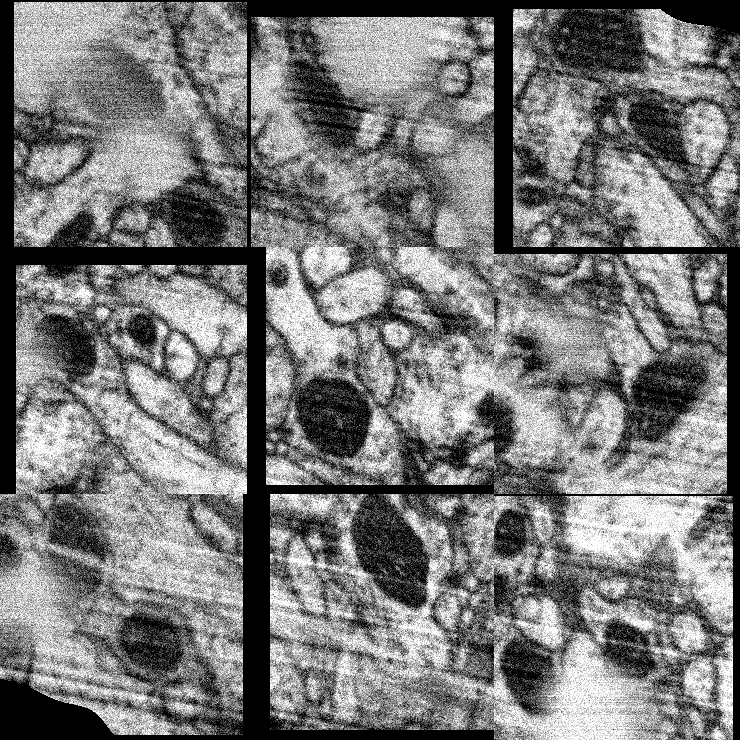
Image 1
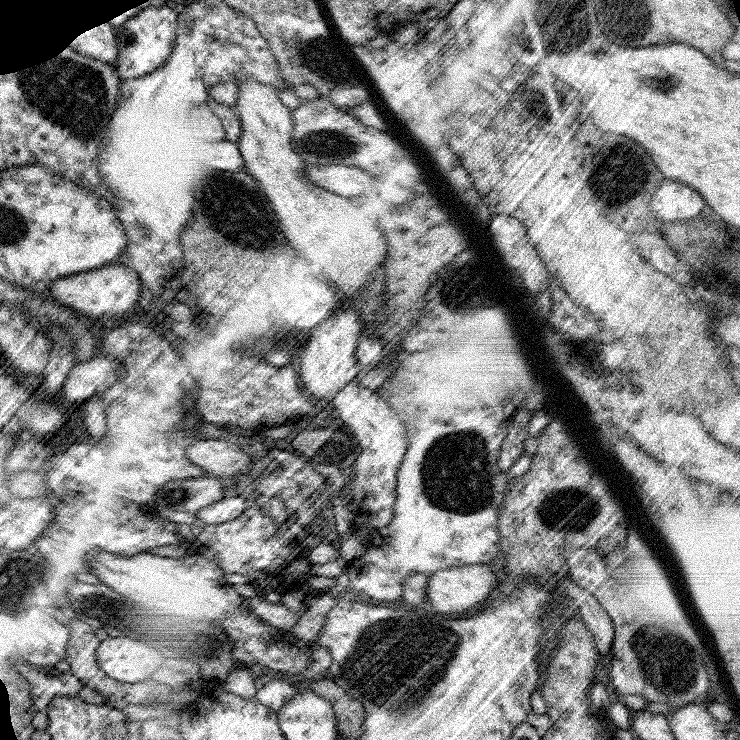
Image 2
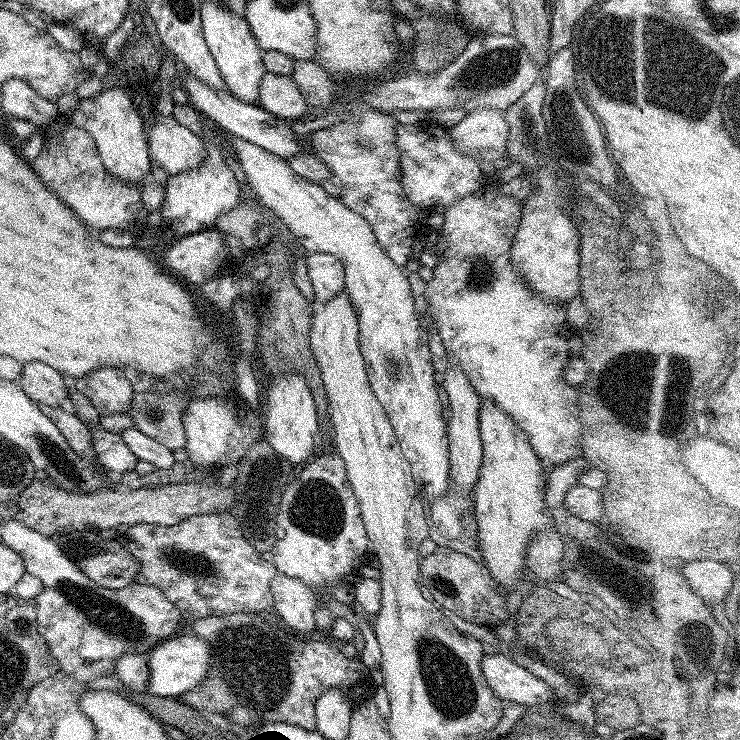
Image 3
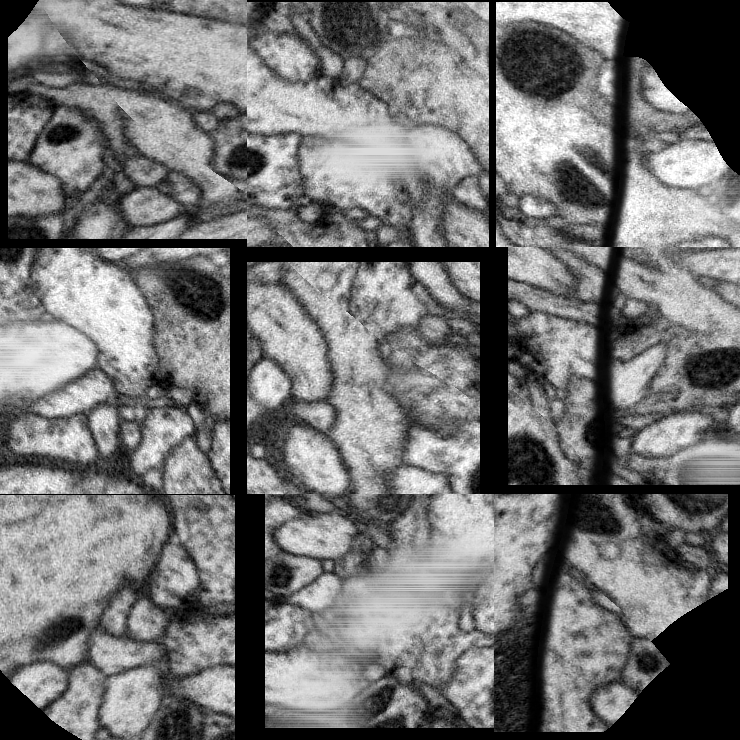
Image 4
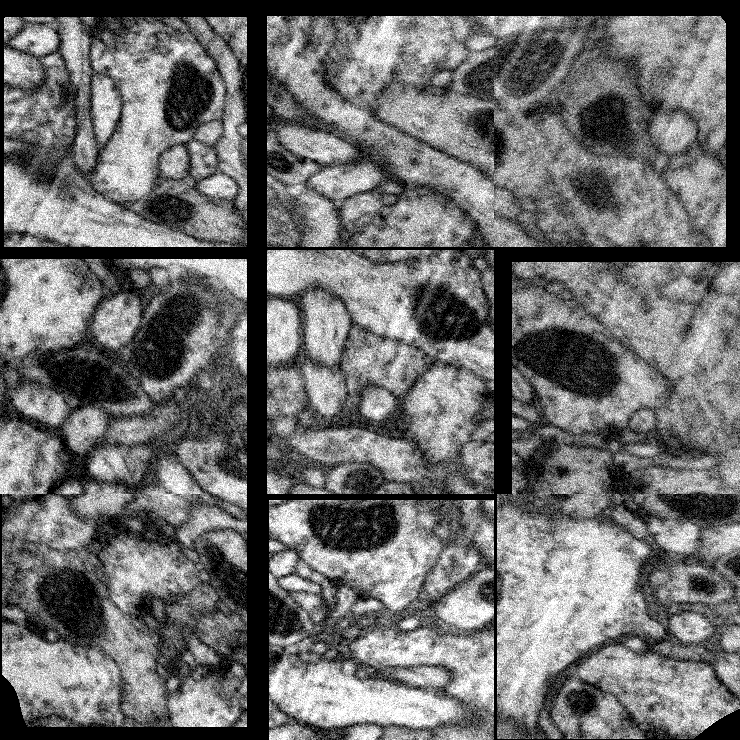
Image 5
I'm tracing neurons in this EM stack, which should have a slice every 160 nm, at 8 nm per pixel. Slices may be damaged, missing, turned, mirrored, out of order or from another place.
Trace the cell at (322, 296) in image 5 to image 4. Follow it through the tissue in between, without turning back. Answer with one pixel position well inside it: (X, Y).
(315, 463)

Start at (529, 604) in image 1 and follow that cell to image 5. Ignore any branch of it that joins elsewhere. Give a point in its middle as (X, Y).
(674, 535)

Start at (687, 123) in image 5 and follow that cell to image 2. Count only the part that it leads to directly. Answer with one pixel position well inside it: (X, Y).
(676, 200)

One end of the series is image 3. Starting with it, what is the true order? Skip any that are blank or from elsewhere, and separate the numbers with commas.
3, 4, 2, 1, 5

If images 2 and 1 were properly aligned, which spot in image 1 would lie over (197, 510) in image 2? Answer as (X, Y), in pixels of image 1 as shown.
(539, 206)

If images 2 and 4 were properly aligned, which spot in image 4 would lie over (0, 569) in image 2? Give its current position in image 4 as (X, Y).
(147, 731)

